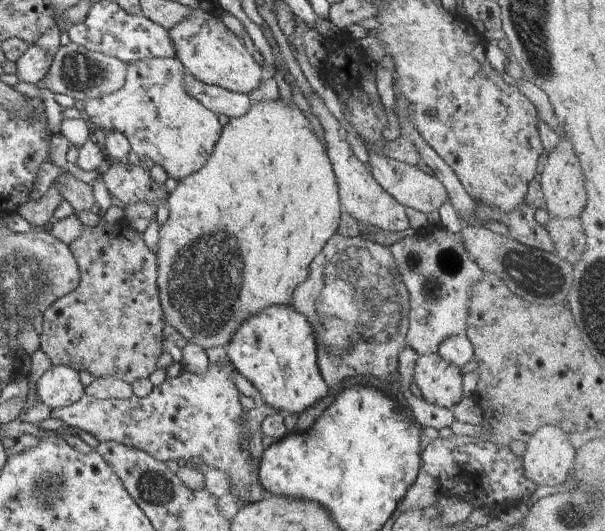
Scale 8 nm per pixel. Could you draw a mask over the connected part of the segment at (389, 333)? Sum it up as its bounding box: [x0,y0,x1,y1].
[294,234,410,388]

